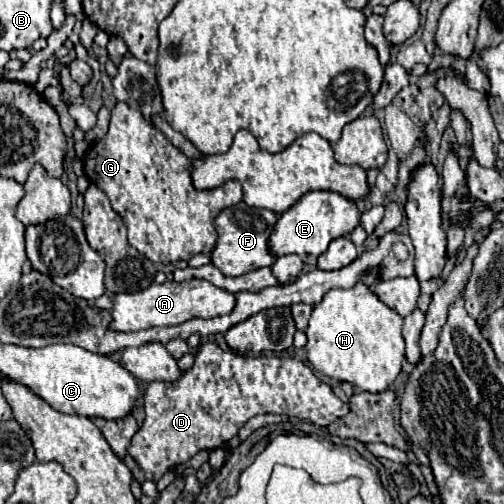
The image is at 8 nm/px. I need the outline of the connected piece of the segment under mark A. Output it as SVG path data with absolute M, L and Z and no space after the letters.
M166 280L164 284L152 282L146 290L112 296L112 322L108 328L114 332L138 332L154 326L176 326L190 318L214 318L230 314L234 302L234 294L216 288L208 280L188 280L180 284L174 280Z

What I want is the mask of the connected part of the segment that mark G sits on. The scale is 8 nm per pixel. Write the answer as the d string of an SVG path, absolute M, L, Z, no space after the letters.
M124 102L114 106L108 134L84 156L88 180L110 198L112 208L128 228L128 242L154 264L190 260L200 252L210 254L218 240L214 228L216 214L242 200L238 180L230 180L214 190L196 190L184 162L188 158L160 130L148 126L140 110Z

